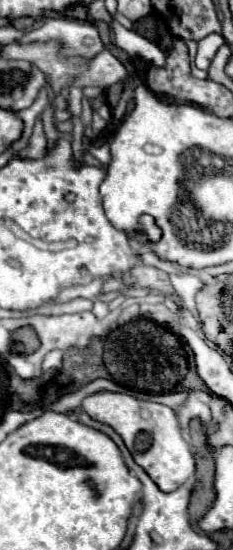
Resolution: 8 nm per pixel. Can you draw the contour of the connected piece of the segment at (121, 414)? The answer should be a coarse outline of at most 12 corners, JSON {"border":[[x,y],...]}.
{"border":[[99,391],[83,411],[111,425],[161,491],[195,475],[175,411]]}

